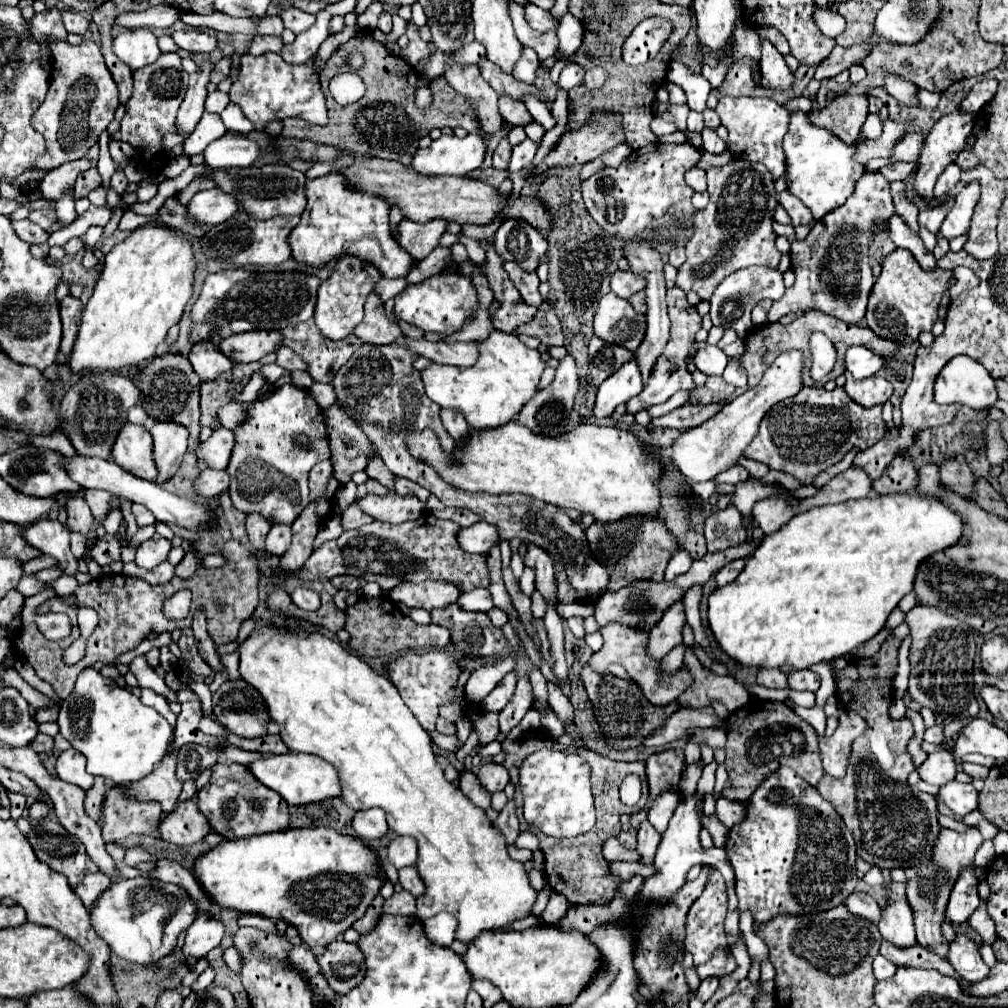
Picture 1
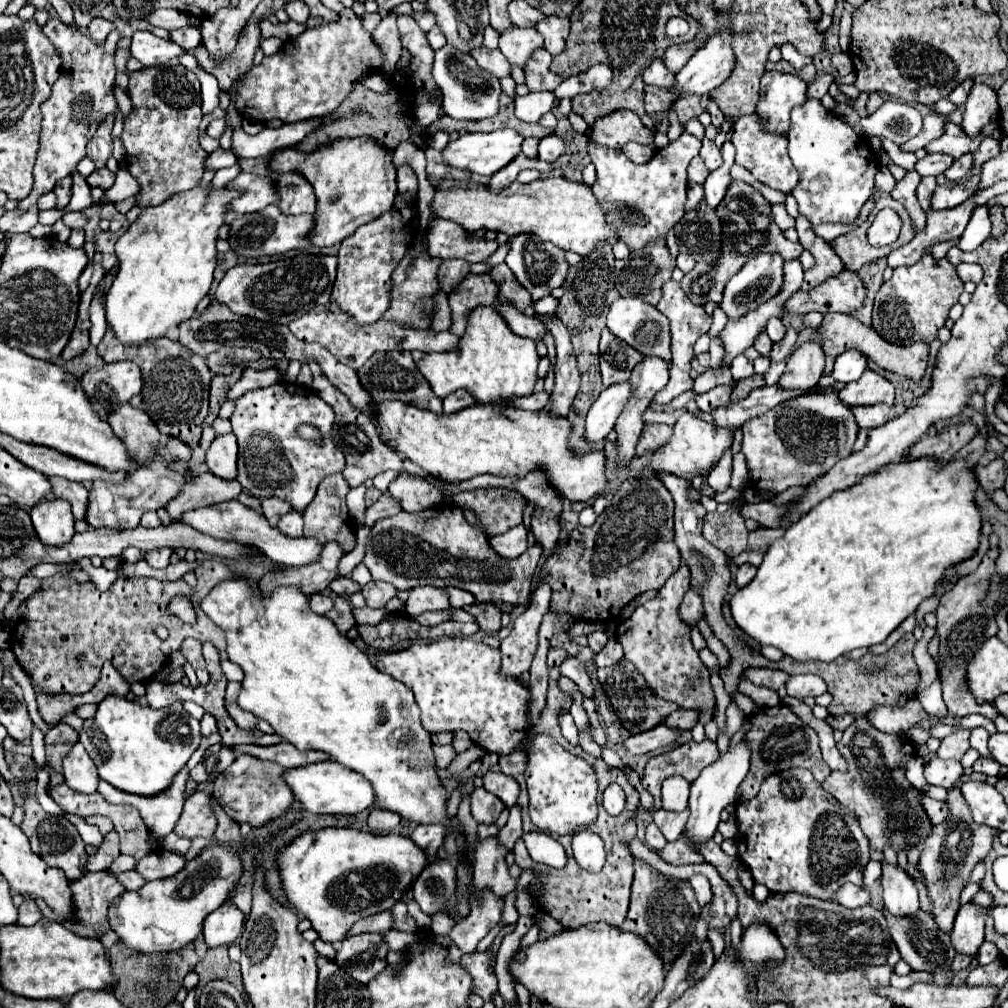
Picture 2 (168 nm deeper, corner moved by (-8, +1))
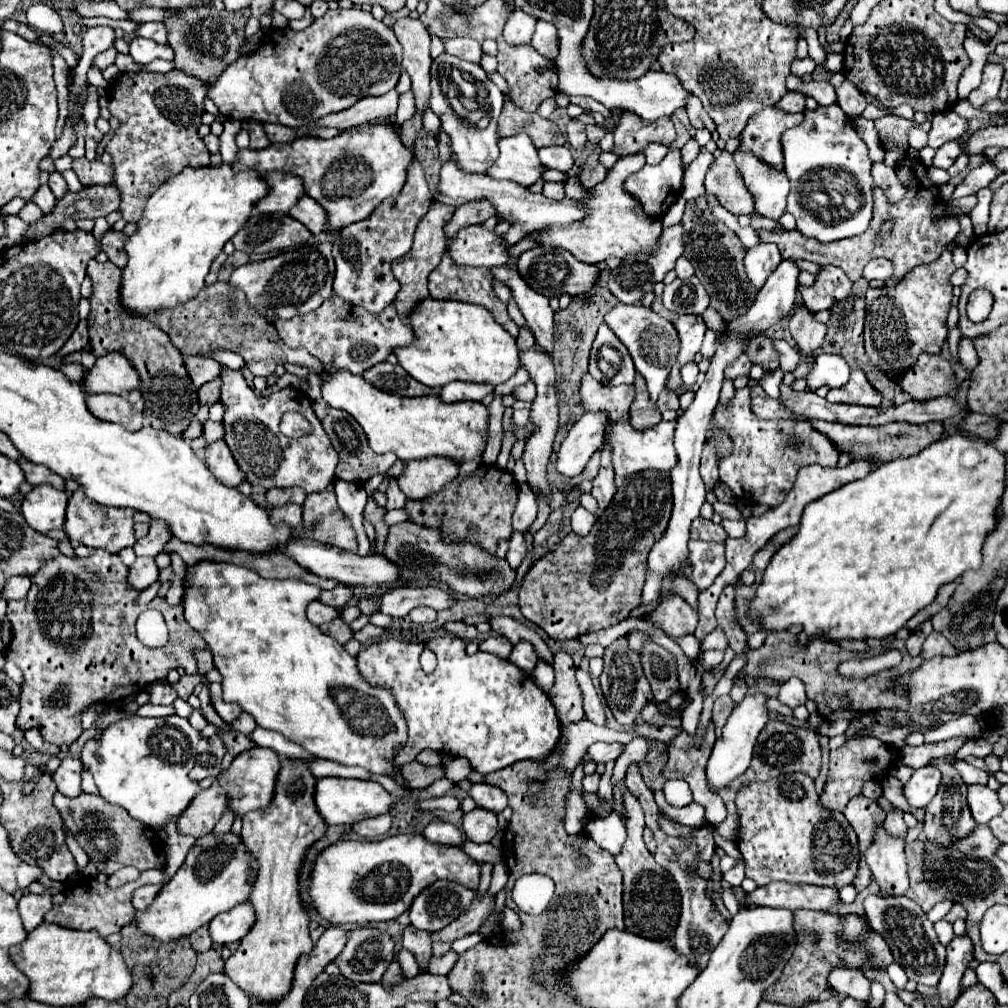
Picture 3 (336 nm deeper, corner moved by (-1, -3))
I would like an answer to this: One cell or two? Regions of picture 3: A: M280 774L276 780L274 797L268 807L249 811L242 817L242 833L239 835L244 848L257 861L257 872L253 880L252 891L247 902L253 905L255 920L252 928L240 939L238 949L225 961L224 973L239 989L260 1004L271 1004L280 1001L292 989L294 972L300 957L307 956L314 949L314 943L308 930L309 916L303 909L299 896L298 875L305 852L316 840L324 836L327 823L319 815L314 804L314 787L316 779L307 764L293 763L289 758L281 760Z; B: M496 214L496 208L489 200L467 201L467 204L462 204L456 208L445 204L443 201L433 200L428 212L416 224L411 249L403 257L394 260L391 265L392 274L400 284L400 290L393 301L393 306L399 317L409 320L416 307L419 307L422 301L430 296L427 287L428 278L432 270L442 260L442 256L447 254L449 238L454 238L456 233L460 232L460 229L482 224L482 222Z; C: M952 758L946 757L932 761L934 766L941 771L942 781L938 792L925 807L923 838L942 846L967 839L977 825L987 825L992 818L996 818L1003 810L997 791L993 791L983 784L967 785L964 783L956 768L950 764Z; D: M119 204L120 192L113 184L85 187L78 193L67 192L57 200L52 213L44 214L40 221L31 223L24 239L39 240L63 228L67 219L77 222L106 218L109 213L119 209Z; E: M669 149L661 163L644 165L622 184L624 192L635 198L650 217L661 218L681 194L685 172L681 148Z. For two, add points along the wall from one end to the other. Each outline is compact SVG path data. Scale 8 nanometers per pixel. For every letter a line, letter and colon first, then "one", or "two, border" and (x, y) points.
A: one
B: two, border (455, 208), (442, 229), (448, 238)
C: two, border (967, 785), (967, 807), (972, 819), (977, 824)
D: one
E: one

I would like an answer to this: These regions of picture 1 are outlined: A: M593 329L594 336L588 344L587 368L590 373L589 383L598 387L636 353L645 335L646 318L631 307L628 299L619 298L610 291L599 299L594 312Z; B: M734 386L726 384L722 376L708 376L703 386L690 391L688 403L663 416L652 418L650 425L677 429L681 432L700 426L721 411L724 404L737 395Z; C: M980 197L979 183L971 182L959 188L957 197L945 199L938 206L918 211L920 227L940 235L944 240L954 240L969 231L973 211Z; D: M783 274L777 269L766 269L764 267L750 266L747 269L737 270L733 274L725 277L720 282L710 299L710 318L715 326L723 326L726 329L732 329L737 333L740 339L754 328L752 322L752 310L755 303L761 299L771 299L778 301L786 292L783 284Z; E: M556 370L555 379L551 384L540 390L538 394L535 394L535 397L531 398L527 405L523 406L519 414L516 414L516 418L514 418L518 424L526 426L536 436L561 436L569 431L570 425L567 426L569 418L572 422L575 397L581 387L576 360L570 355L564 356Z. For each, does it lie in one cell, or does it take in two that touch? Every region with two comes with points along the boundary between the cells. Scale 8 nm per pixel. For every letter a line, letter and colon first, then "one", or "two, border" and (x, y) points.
A: two, border (594, 336), (597, 335), (605, 341), (622, 345), (633, 353)
B: two, border (687, 403), (693, 405), (724, 403)
C: two, border (953, 200), (950, 210), (939, 226), (938, 233)
D: one
E: one

